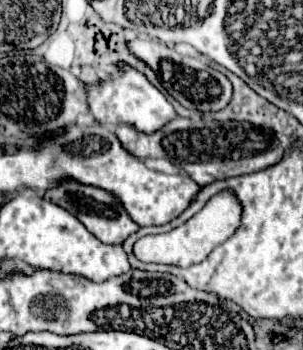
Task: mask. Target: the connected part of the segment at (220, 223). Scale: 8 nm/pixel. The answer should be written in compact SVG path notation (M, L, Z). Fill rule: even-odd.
M223 190L221 194L213 196L203 210L199 210L193 218L189 218L185 224L157 236L143 236L135 242L135 256L141 262L159 262L159 264L173 264L179 268L187 268L191 264L197 264L207 258L207 254L225 242L229 234L239 226L241 218L241 206L237 206L237 198L233 198L231 190Z

